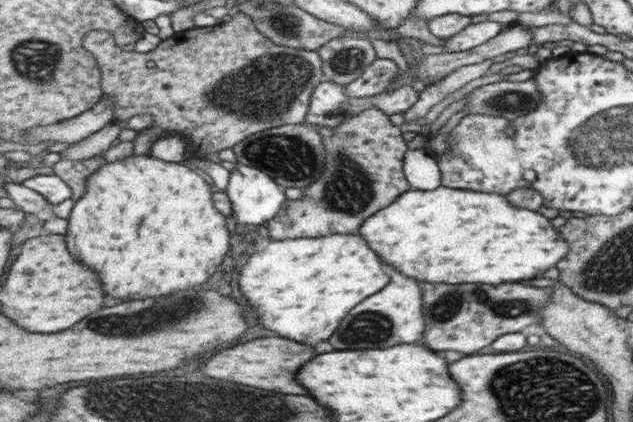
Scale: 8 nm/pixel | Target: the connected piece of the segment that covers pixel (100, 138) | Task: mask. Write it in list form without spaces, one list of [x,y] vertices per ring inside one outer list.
[[[114,122],[107,127],[93,133],[75,144],[69,145],[67,148],[59,151],[61,159],[65,160],[85,160],[91,159],[99,154],[107,151],[111,147],[111,143],[121,135],[121,127]]]

